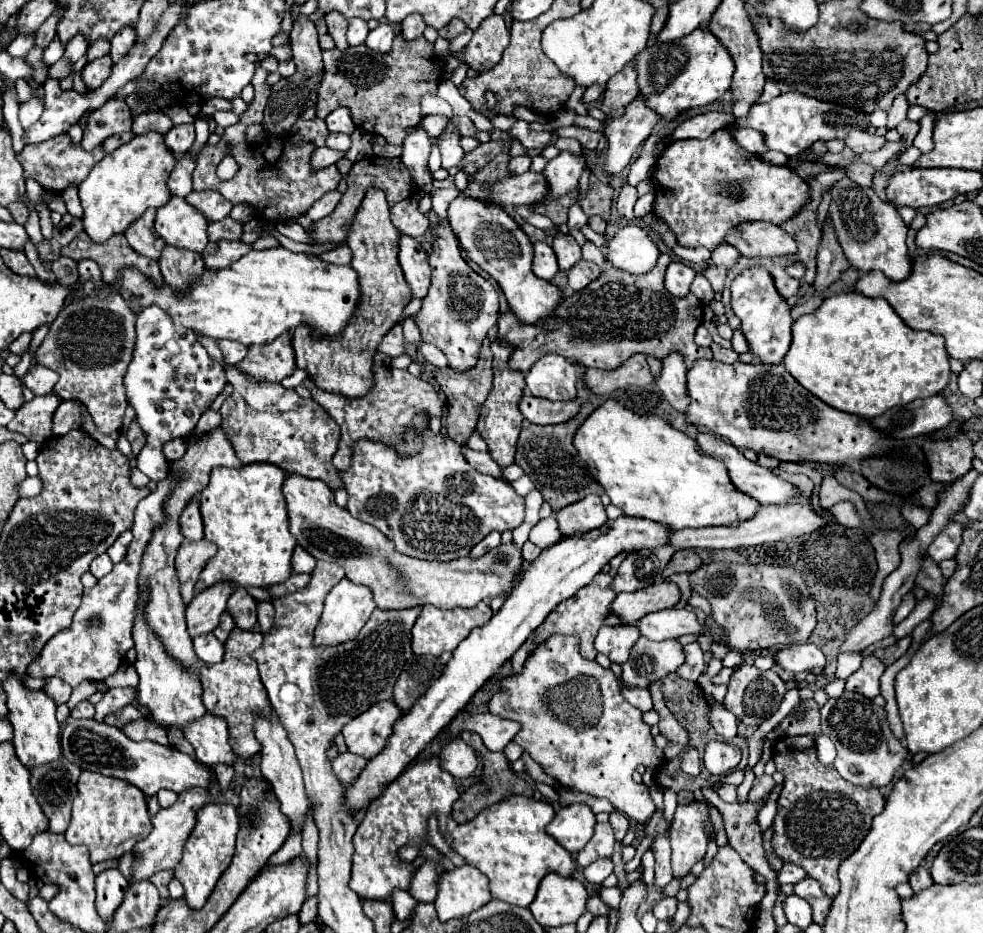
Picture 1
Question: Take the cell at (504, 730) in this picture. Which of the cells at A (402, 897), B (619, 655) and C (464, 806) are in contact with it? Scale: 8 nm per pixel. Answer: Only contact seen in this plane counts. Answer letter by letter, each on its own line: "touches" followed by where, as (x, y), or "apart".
A: apart
B: apart
C: touches (482, 741)

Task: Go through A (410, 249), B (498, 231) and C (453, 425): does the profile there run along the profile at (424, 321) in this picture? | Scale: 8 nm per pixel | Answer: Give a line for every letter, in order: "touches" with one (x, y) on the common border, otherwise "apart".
A: touches (430, 275)
B: touches (456, 236)
C: touches (474, 365)

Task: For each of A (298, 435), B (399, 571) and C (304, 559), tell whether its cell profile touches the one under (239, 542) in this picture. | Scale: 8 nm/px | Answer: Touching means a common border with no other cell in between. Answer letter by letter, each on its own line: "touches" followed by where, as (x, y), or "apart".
A: touches (267, 462)
B: touches (287, 510)
C: touches (291, 558)

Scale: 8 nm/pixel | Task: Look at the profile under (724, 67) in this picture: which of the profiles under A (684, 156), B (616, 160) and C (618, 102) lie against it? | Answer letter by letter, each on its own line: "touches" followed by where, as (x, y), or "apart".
A: apart
B: touches (650, 107)
C: touches (635, 77)

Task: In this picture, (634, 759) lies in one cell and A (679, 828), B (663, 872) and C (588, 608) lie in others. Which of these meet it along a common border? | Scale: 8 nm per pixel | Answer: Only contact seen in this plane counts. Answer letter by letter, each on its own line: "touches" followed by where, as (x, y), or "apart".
A: apart
B: touches (649, 818)
C: touches (570, 635)

